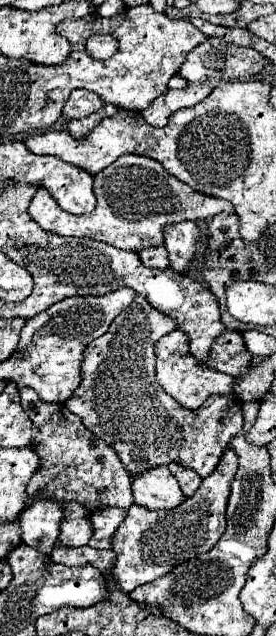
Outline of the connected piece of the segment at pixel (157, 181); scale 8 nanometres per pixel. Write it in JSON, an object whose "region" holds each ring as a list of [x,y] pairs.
{"region":[[[125,154],[119,156],[111,166],[95,174],[95,196],[97,208],[85,216],[67,214],[57,206],[57,200],[43,190],[35,192],[29,204],[29,216],[47,232],[59,236],[87,236],[107,242],[115,248],[143,250],[149,246],[163,246],[163,230],[173,222],[213,218],[219,212],[233,212],[233,206],[225,200],[217,200],[207,194],[199,194],[187,184],[171,176],[157,160],[147,156]]]}

